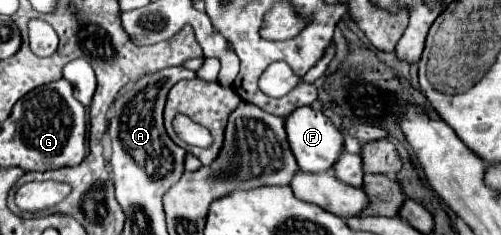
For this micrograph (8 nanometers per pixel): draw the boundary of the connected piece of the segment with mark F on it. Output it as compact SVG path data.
M310 106L296 108L296 112L290 112L288 118L284 118L284 128L286 128L292 154L296 156L298 168L302 172L326 172L332 168L338 154L342 152L340 130L320 110L314 110Z

